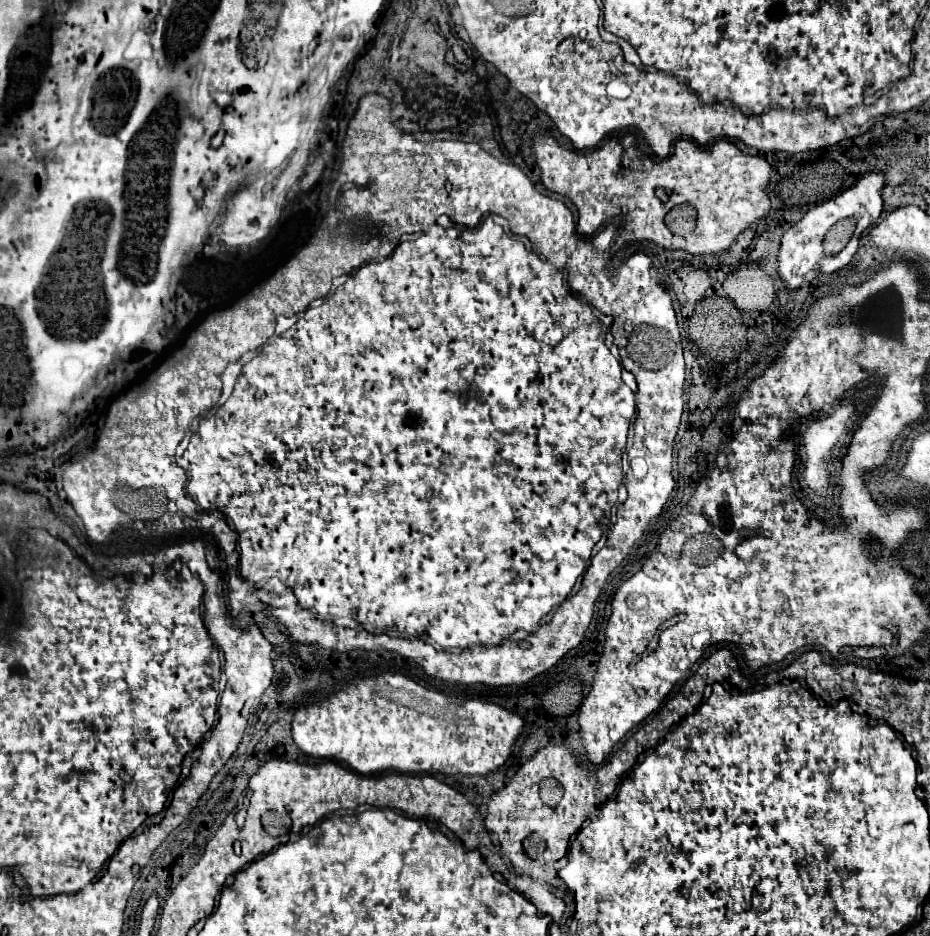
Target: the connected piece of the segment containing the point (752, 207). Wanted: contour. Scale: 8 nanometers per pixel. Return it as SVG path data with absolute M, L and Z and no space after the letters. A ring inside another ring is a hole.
M538 134L534 138L534 154L542 170L544 186L556 194L572 198L572 204L576 204L576 228L582 236L592 236L604 222L626 216L626 226L619 230L621 239L617 239L624 240L624 243L652 240L664 249L688 250L696 256L706 255L706 252L720 254L740 232L746 230L748 224L764 218L770 210L770 198L768 192L764 192L770 180L770 164L760 156L742 154L726 140L718 140L706 148L690 142L692 140L678 140L676 150L668 158L656 160L636 150L632 134L612 138L598 150L582 156L558 146L550 134ZM656 188L666 190L669 197L665 203L655 195ZM690 230L694 230L693 233L689 237L681 236L680 242L679 236L674 235L686 234Z

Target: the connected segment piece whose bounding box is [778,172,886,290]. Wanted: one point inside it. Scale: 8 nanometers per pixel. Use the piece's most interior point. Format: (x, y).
(802, 258)

